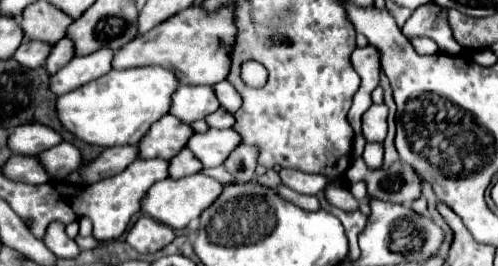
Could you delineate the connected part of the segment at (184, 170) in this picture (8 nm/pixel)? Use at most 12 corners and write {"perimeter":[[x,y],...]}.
{"perimeter":[[187,147],[169,161],[169,177],[199,173],[203,163]]}

